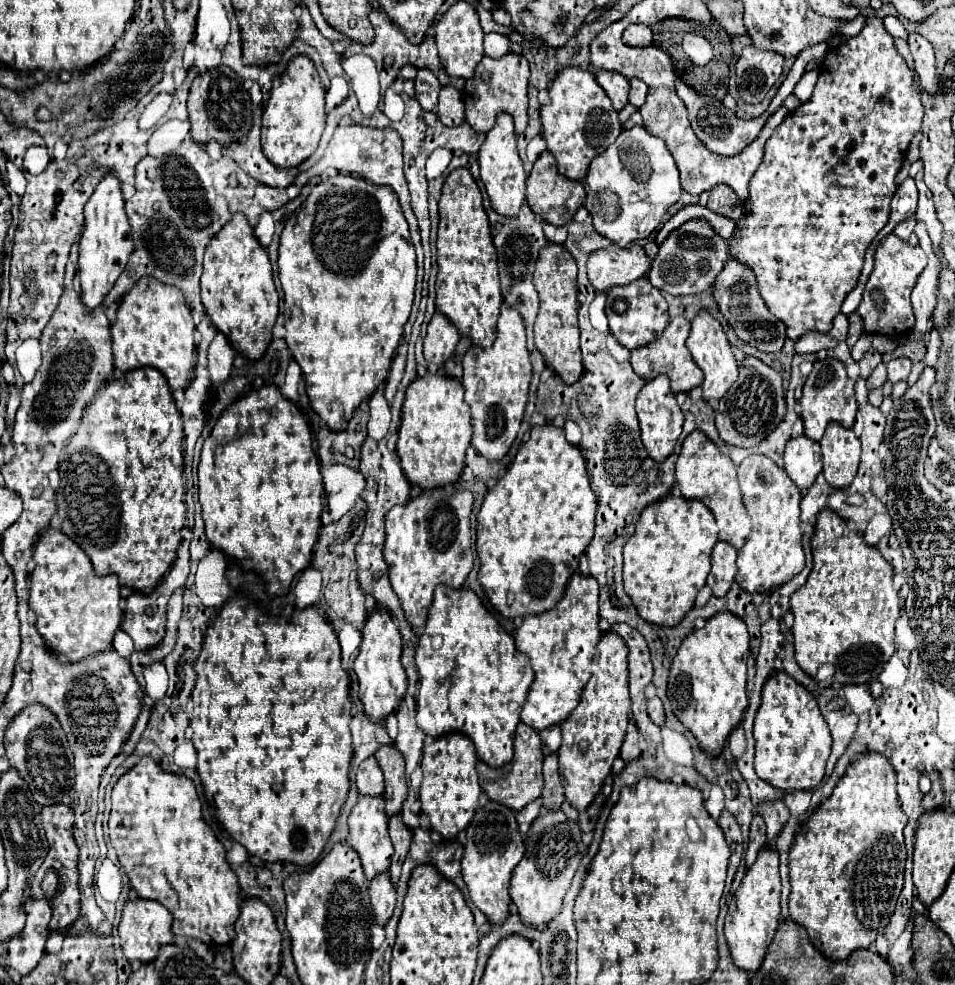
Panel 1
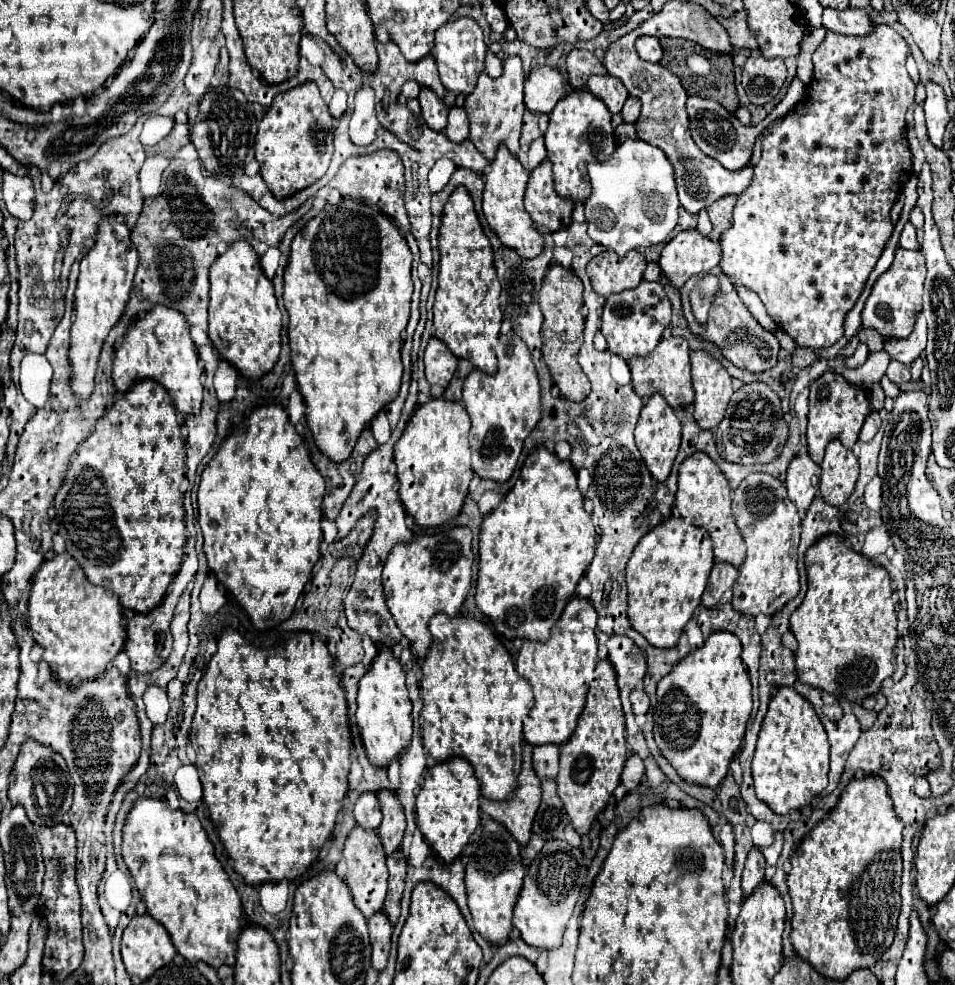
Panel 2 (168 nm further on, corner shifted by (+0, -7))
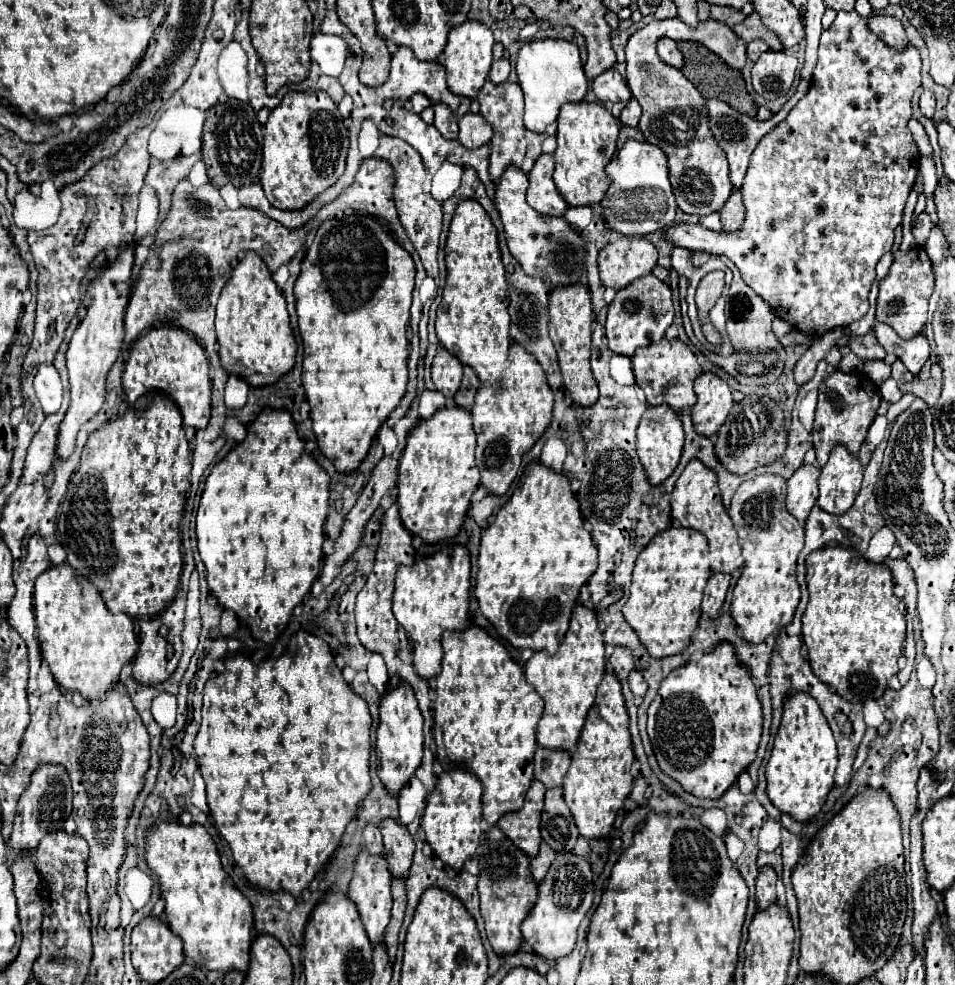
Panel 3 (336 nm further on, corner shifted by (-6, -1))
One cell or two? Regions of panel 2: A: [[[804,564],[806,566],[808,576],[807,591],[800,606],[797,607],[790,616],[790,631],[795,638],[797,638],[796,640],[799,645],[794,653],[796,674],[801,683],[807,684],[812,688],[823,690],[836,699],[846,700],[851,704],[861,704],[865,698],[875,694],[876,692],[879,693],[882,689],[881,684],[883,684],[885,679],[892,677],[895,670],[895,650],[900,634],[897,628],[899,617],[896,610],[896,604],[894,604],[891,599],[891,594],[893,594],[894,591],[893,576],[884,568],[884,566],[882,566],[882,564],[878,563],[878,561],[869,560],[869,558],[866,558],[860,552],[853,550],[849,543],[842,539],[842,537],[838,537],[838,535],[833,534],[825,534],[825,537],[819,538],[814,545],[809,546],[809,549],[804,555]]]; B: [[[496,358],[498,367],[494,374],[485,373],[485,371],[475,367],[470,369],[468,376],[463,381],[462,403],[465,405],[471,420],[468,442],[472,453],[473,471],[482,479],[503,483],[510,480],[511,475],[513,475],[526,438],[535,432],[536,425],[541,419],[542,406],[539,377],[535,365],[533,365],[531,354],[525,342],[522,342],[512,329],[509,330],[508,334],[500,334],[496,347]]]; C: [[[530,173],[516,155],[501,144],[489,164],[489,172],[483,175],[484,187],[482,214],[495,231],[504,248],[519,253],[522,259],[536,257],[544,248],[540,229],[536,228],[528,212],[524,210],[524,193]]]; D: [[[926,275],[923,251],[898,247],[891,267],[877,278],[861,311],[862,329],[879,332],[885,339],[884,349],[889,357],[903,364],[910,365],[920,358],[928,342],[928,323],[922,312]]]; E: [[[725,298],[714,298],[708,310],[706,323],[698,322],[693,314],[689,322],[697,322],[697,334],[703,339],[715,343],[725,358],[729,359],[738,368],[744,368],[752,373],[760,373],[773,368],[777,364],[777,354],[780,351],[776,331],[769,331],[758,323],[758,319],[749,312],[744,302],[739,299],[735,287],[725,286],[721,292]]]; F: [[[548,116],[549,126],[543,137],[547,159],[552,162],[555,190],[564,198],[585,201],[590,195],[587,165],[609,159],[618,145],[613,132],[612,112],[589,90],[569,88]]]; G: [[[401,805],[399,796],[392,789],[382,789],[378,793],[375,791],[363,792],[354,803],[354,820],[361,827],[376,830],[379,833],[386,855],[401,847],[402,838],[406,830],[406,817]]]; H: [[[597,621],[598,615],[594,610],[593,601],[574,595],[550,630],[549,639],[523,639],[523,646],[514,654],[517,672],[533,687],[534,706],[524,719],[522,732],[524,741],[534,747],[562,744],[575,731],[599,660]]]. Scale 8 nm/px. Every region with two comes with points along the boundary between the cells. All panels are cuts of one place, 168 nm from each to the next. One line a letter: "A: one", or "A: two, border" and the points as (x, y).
A: one
B: one
C: one
D: two, border (921, 311), (915, 316), (914, 326), (906, 337), (885, 339)
E: one
F: one
G: two, border (378, 793), (377, 800), (381, 812), (381, 821), (377, 830)
H: one

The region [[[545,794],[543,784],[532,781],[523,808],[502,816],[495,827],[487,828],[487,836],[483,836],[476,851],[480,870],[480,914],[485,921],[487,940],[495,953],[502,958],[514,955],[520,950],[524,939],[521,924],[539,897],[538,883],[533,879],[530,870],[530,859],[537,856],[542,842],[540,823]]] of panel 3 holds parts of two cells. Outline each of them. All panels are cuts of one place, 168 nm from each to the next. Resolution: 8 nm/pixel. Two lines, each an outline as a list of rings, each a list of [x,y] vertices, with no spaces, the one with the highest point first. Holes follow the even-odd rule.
[[[536,780],[532,781],[523,808],[502,816],[496,824],[510,843],[523,851],[528,859],[537,856],[542,842],[540,823],[545,794],[546,789],[543,784]]]
[[[498,826],[485,830],[487,836],[483,836],[480,846],[477,848],[478,867],[480,874],[478,877],[478,891],[480,894],[480,914],[485,921],[485,932],[487,940],[498,956],[504,958],[516,954],[520,950],[522,938],[521,924],[531,912],[539,897],[538,883],[533,879],[530,870],[530,859],[524,855],[523,851],[510,843],[507,836],[500,832]]]

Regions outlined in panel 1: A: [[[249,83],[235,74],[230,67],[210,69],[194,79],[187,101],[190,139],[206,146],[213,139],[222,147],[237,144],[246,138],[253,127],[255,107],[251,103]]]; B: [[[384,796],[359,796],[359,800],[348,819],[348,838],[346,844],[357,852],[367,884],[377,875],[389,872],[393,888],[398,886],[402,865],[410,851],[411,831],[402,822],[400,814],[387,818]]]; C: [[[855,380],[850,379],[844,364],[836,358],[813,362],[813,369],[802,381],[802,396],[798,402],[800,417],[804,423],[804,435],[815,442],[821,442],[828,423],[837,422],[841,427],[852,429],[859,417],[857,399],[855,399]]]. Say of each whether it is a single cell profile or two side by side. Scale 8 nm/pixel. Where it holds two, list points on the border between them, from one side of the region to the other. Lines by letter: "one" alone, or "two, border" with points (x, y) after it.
A: one
B: two, border (389, 818), (387, 830), (393, 852), (388, 871)
C: one

